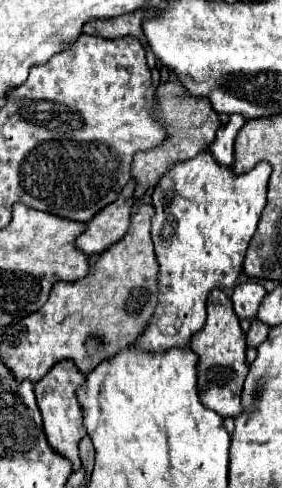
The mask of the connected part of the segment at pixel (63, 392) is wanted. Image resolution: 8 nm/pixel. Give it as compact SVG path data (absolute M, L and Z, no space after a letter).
M64 359L58 361L58 365L54 365L44 379L40 379L38 383L34 383L34 393L36 393L36 401L38 407L42 411L42 419L44 419L44 433L48 437L48 443L54 451L58 451L60 455L64 455L66 459L72 461L74 469L80 467L80 457L78 457L78 441L86 435L86 429L82 425L82 407L76 399L76 389L84 383L84 373L78 371L78 367L72 363L72 359Z

